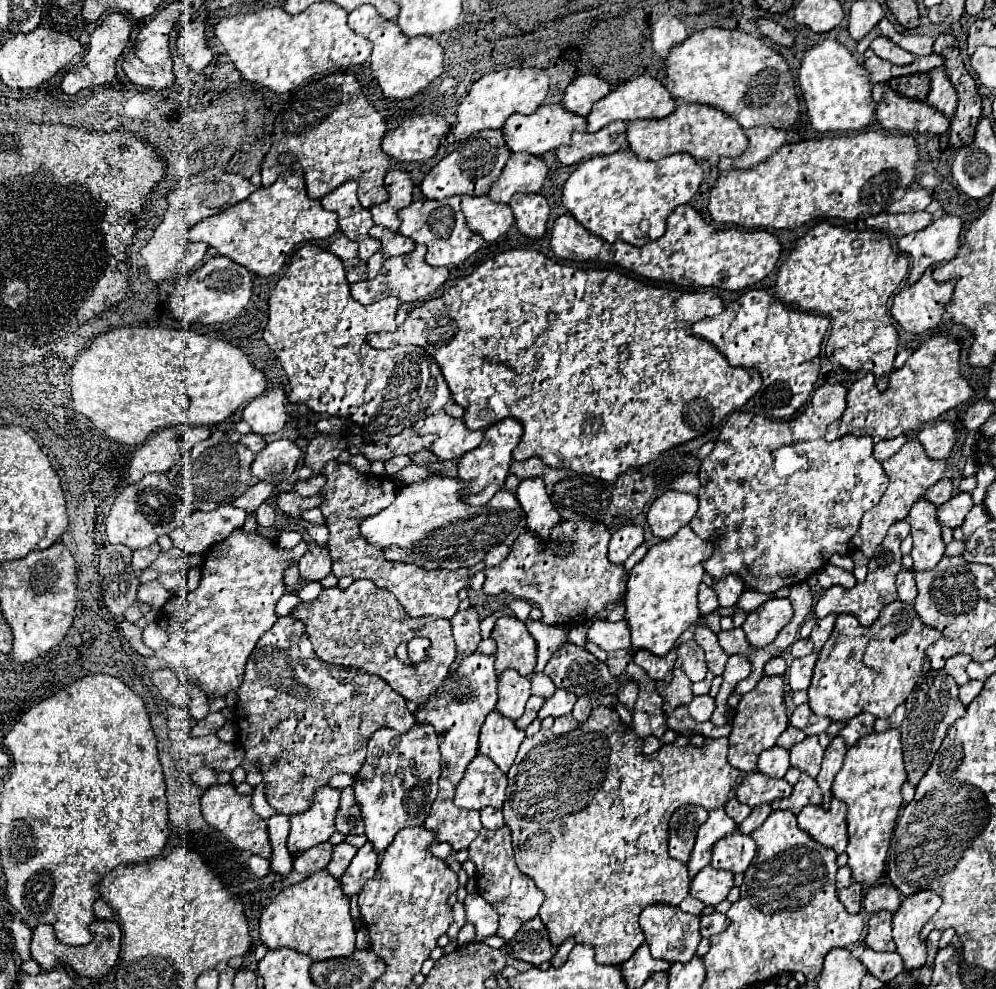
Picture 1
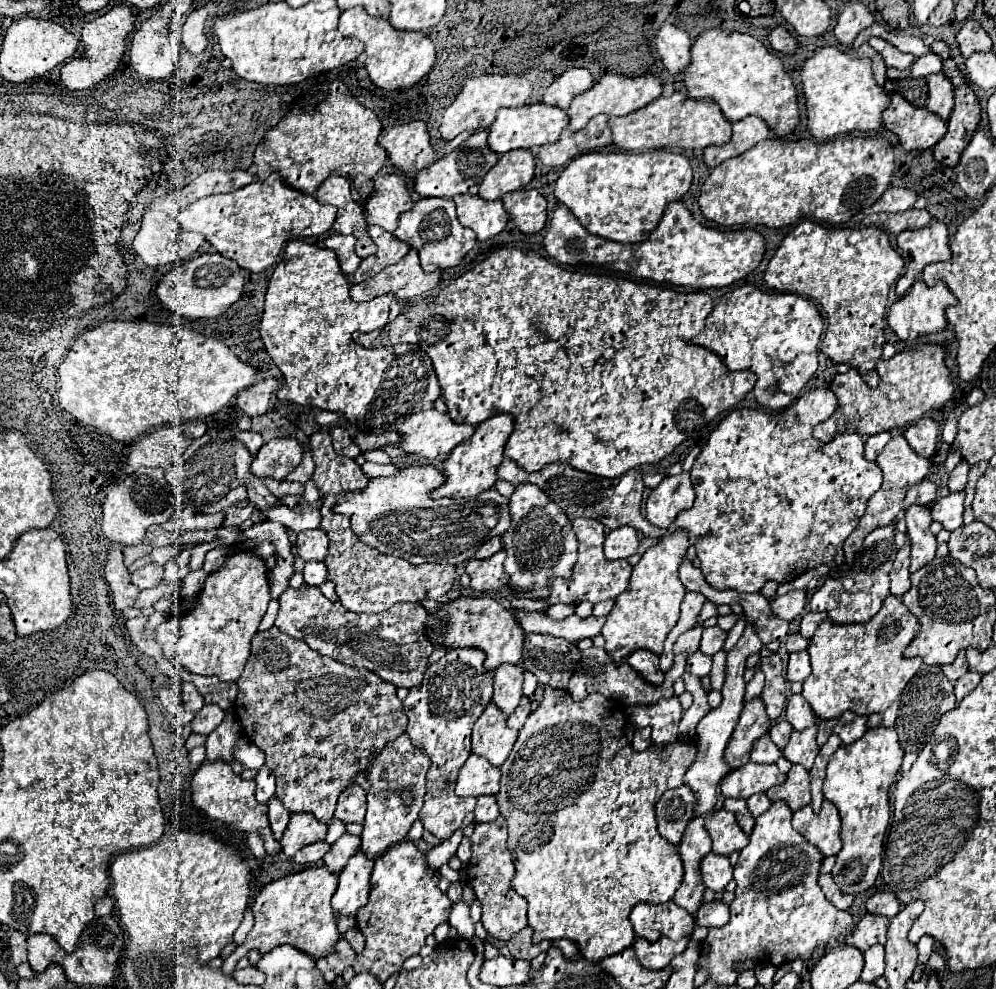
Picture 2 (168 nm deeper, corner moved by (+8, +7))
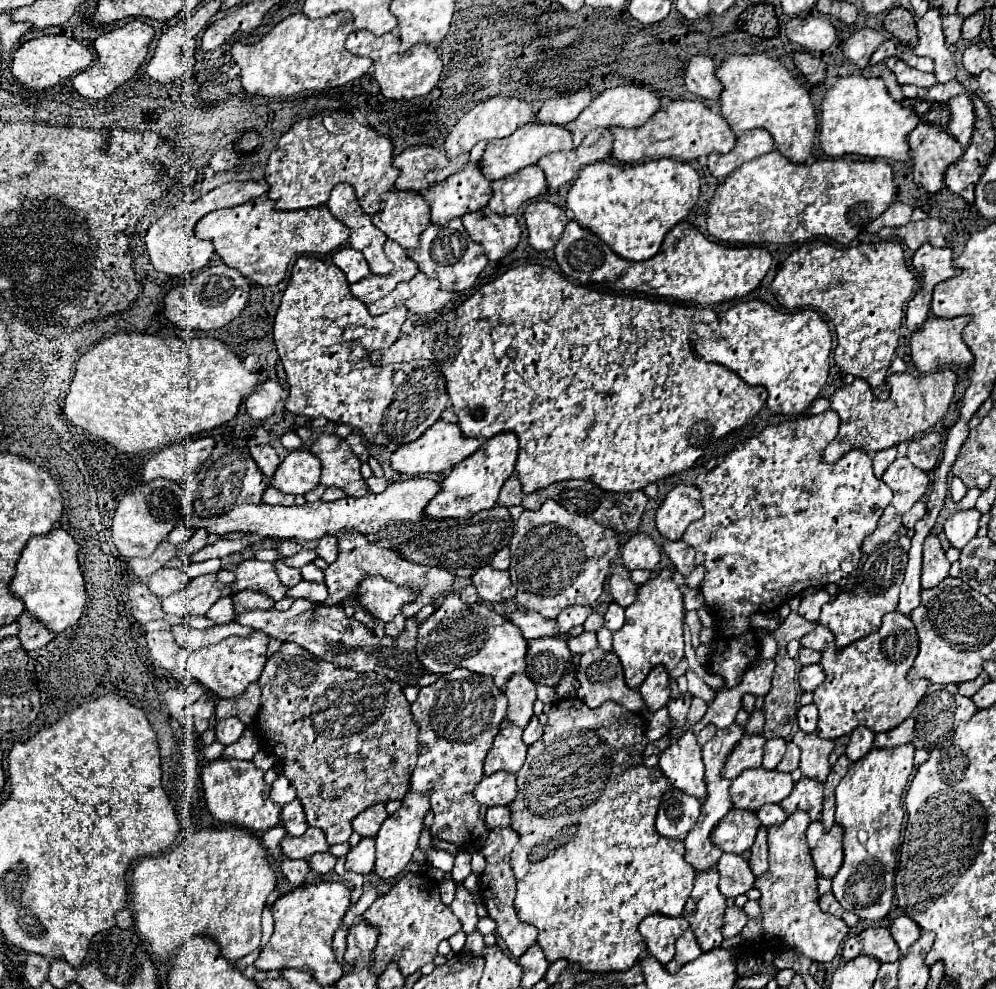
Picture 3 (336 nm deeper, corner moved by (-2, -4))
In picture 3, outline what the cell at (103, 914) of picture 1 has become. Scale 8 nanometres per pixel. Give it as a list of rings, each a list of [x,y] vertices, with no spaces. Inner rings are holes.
[[[122,909],[118,915],[116,915],[116,925],[120,929],[132,929],[134,927],[134,913],[130,909]]]

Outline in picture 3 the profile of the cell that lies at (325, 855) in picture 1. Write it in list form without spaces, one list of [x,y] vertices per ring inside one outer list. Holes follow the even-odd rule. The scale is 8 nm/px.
[[[316,853],[316,855],[312,855],[310,857],[310,867],[312,867],[312,871],[316,871],[316,873],[328,873],[328,871],[332,871],[334,869],[334,863],[336,863],[336,857],[332,855],[332,853]]]

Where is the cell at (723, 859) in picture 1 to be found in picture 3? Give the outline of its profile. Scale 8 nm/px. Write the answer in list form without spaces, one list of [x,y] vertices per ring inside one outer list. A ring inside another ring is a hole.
[[[732,809],[720,823],[712,829],[712,843],[726,853],[744,853],[754,845],[756,833],[760,829],[760,819],[754,811]]]

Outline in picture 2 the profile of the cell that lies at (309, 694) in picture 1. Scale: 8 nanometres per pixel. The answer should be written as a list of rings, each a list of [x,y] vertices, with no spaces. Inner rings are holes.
[[[272,626],[272,628],[264,630],[264,632],[258,632],[254,636],[250,658],[246,660],[244,672],[236,680],[236,684],[238,684],[238,696],[236,696],[236,702],[234,702],[234,712],[236,712],[238,720],[242,722],[242,728],[244,728],[246,736],[266,754],[266,766],[276,774],[276,796],[278,796],[278,800],[282,800],[282,806],[288,812],[312,812],[324,824],[332,822],[336,800],[338,800],[340,792],[348,784],[354,782],[354,776],[358,772],[364,772],[370,766],[370,760],[382,750],[382,744],[386,744],[386,740],[394,740],[396,736],[400,736],[400,734],[406,732],[408,718],[406,718],[406,714],[402,710],[402,702],[398,700],[396,688],[392,684],[386,684],[382,678],[378,678],[372,672],[360,672],[360,670],[344,666],[344,664],[340,664],[340,662],[336,662],[336,660],[332,660],[328,656],[320,656],[318,652],[310,650],[302,640],[294,640],[292,636],[284,634],[276,626]]]

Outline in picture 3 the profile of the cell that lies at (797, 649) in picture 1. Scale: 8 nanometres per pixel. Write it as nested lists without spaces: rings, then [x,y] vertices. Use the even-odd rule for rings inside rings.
[[[800,649],[800,653],[798,653],[798,663],[800,665],[814,665],[814,663],[818,663],[820,661],[820,651],[814,651],[814,649]]]

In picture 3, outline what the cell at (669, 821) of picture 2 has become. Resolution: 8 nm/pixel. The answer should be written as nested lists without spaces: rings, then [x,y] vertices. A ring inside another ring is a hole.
[[[670,787],[660,801],[656,829],[670,839],[684,839],[700,815],[700,801]],[[674,789],[674,791],[672,791]]]

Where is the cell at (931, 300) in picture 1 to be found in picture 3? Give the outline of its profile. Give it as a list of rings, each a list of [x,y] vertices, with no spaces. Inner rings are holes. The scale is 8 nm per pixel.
[[[930,317],[924,327],[916,333],[912,333],[912,341],[910,341],[910,347],[912,347],[912,361],[916,365],[916,369],[920,373],[934,373],[938,369],[944,369],[948,365],[958,365],[962,369],[968,369],[972,367],[974,363],[974,355],[970,353],[968,345],[962,341],[962,329],[970,323],[968,317],[956,317],[956,319],[936,319],[936,317]]]

